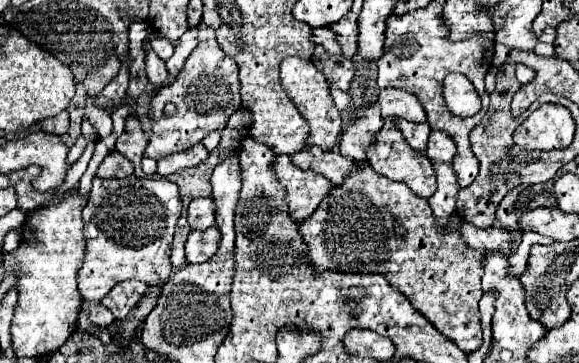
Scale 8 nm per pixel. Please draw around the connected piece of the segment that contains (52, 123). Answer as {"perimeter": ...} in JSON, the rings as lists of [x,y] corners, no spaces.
{"perimeter":[[[61,111],[59,115],[53,115],[45,121],[41,121],[41,129],[45,133],[53,133],[53,135],[63,135],[69,131],[69,115],[67,111]]]}

